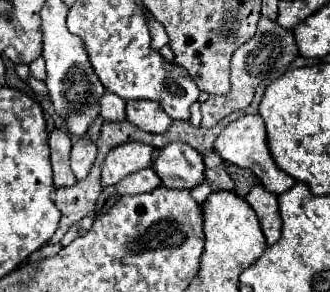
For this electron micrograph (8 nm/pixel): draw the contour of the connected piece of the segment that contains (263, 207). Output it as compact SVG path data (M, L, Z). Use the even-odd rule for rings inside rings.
M255 185L247 195L245 201L253 207L253 211L259 217L263 235L267 239L267 245L277 243L281 237L281 217L279 217L279 203L277 195L271 191L265 191L263 185Z

